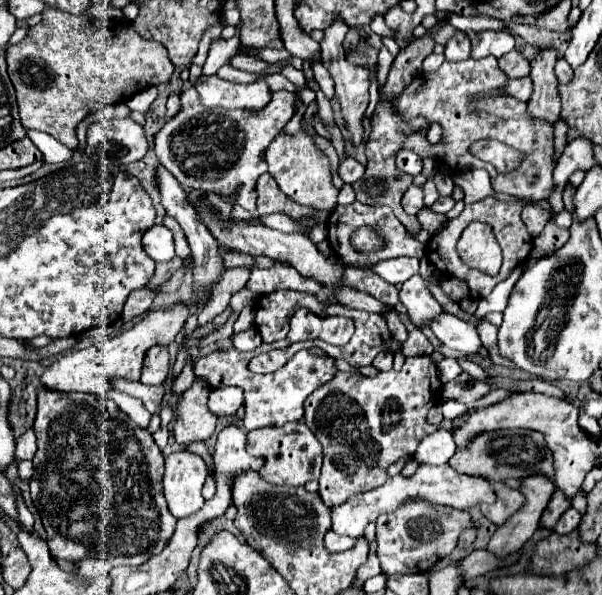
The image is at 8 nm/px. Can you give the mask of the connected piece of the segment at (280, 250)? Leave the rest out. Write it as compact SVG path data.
M187 188L187 200L191 206L195 206L195 212L199 214L199 220L209 228L209 232L215 236L215 240L227 250L227 252L245 252L245 254L263 254L277 262L289 262L299 270L303 276L311 276L325 286L339 286L341 280L341 266L331 264L317 246L307 238L307 234L283 234L269 226L265 226L259 218L249 220L233 220L231 212L235 206L235 192L229 196L215 194L215 192L199 192Z

